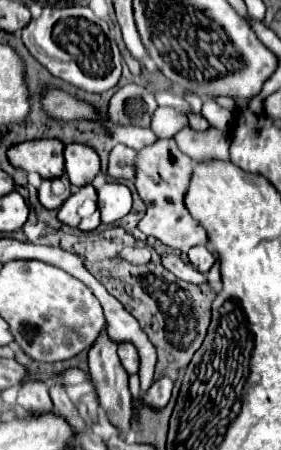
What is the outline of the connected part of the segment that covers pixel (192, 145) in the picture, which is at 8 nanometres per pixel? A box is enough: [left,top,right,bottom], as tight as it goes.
[175,128,229,162]

